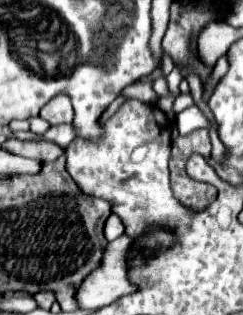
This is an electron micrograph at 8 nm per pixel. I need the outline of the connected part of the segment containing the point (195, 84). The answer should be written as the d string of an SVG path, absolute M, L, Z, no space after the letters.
M188 73L188 75L186 75L186 79L188 79L188 83L190 83L190 93L192 93L192 97L194 97L196 105L198 105L198 107L208 115L208 119L210 119L210 121L214 121L214 119L212 119L212 115L210 115L208 105L202 101L202 81L200 81L200 77L198 77L196 73Z

